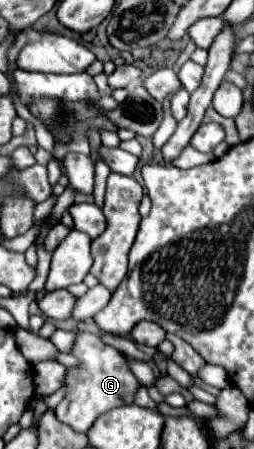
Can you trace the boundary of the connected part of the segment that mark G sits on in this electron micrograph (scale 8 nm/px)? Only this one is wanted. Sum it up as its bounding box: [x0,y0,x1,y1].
[54,334,138,432]

